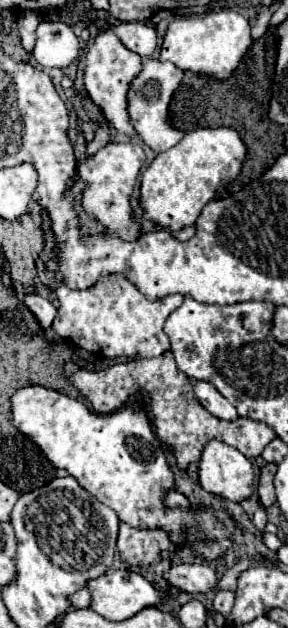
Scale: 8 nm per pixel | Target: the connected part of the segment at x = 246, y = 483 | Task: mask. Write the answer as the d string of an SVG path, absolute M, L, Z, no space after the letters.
M210 440L200 458L200 486L232 502L242 502L254 492L252 462L236 448Z

